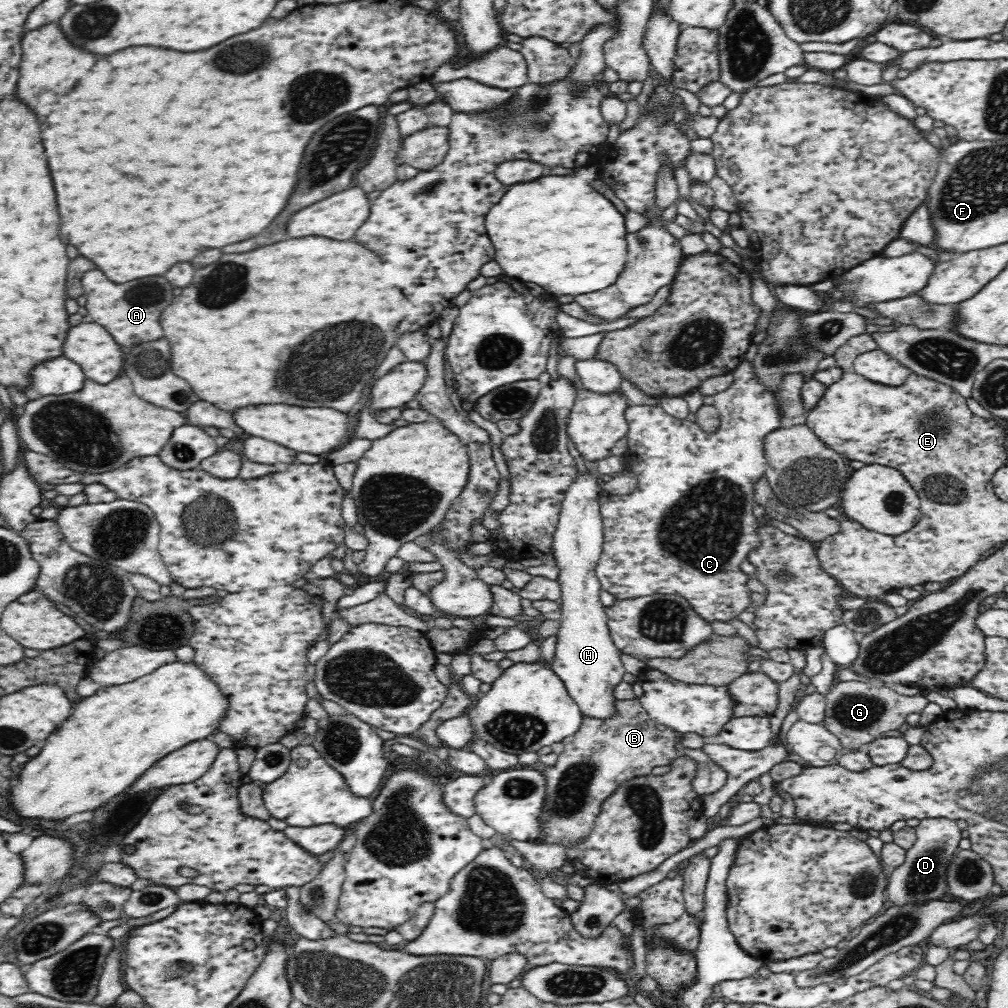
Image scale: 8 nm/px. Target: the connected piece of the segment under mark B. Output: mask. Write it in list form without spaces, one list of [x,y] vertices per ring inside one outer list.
[[[616,700],[618,714],[610,720],[594,720],[586,716],[578,732],[567,737],[564,743],[564,752],[558,755],[555,766],[544,770],[546,777],[546,800],[541,814],[541,822],[545,826],[544,843],[564,843],[568,848],[573,843],[588,837],[600,812],[600,806],[622,782],[636,776],[651,775],[654,767],[670,765],[678,758],[676,736],[674,729],[663,726],[650,719],[648,712],[636,700]]]

